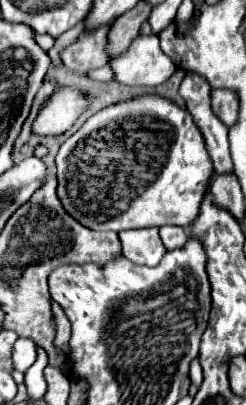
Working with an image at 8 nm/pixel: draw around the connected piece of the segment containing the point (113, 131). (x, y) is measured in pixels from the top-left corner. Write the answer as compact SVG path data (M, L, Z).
M157 94L115 102L99 110L63 142L55 162L59 200L79 224L91 230L121 232L133 228L161 228L167 224L189 228L199 216L203 194L207 194L215 178L205 138L195 126L193 116L173 100Z

